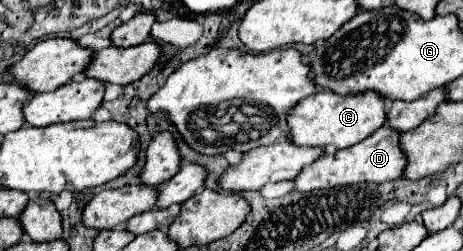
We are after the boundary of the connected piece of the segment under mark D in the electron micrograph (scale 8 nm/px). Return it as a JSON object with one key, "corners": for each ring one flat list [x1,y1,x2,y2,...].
{"corners":[[380,127,380,131,372,133,368,139,348,147,340,149,334,155,324,153,320,155,314,163,306,165,300,175,294,177,292,181,292,191,298,193,308,193,308,191,318,191,318,189,330,189,338,185,350,185,350,183,360,183,360,181,372,181,372,183,384,183,392,179,400,179,404,173,404,155,398,147,398,131,392,131,390,127]]}

